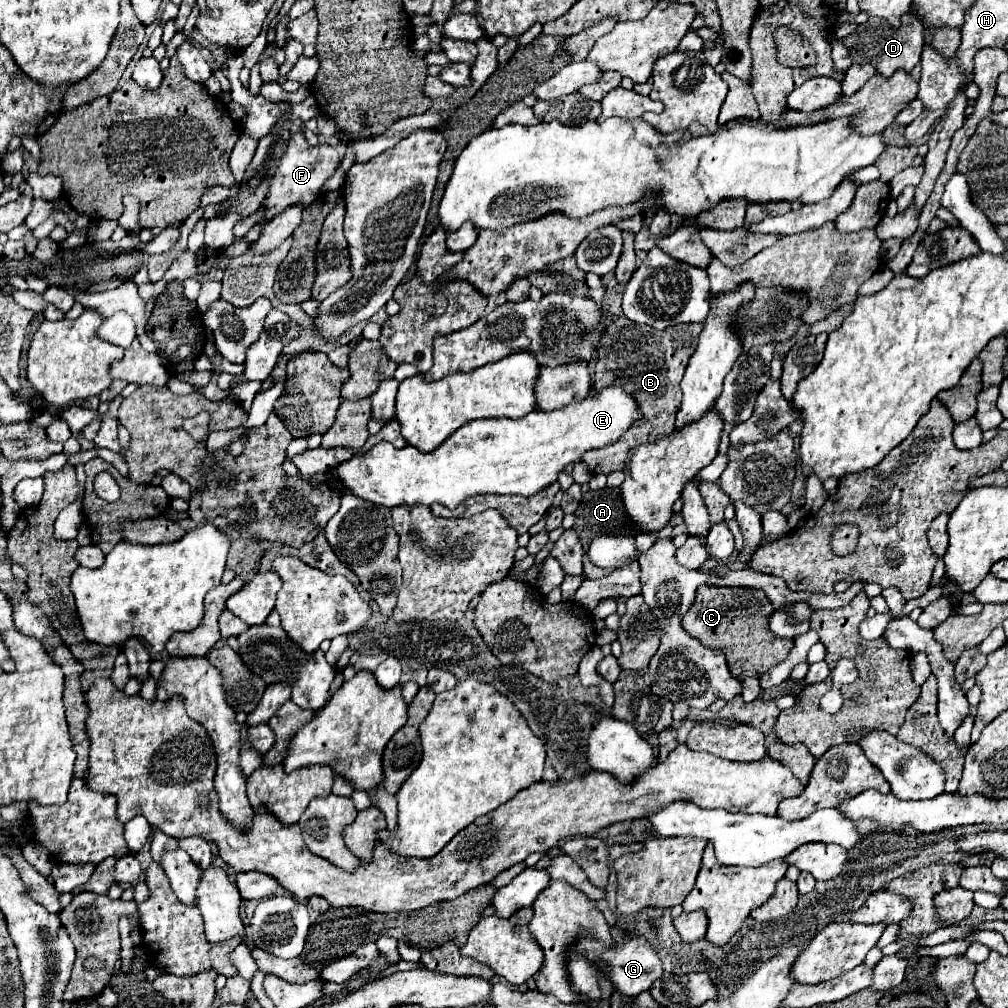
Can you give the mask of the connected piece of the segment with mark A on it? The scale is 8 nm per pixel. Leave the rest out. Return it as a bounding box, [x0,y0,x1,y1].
[573,488,637,540]

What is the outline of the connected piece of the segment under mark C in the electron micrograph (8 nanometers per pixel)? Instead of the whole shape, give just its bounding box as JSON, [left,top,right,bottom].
[683,586,793,678]

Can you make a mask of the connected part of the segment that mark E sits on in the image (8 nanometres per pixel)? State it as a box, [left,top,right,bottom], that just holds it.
[333,388,639,508]

